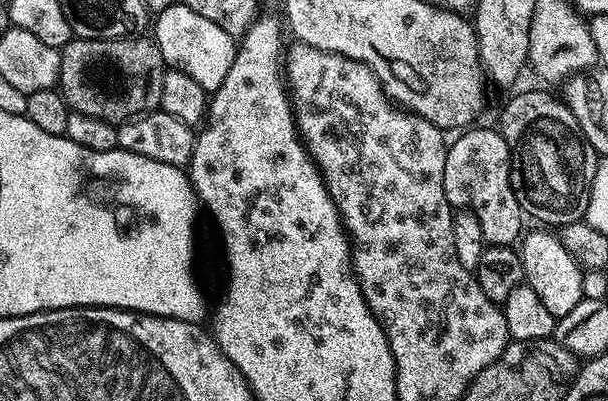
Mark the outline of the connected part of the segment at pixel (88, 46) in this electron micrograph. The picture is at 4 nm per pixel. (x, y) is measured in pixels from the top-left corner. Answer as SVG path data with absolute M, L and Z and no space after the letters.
M126 36L124 38L78 38L73 37L69 43L61 47L61 80L59 89L65 98L65 103L69 105L70 111L86 114L87 116L95 116L104 122L112 122L120 124L130 118L136 118L143 114L148 114L160 107L161 105L161 88L163 86L163 76L167 69L165 61L163 60L163 52L159 52L156 42L152 37L145 36L145 38L137 38L138 36Z

